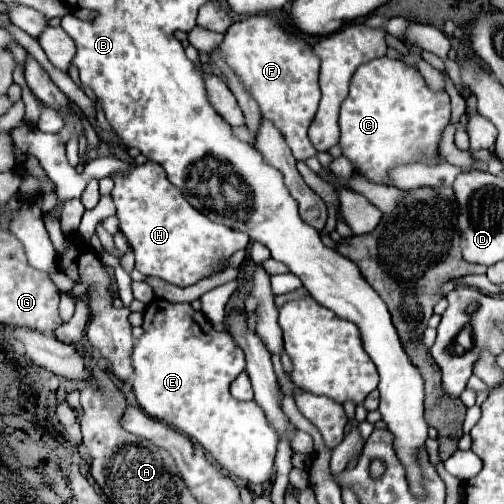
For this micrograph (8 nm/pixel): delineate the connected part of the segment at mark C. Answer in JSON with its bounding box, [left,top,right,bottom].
[338,57,450,185]

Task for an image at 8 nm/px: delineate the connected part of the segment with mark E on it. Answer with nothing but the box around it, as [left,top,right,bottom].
[132,299,278,485]

